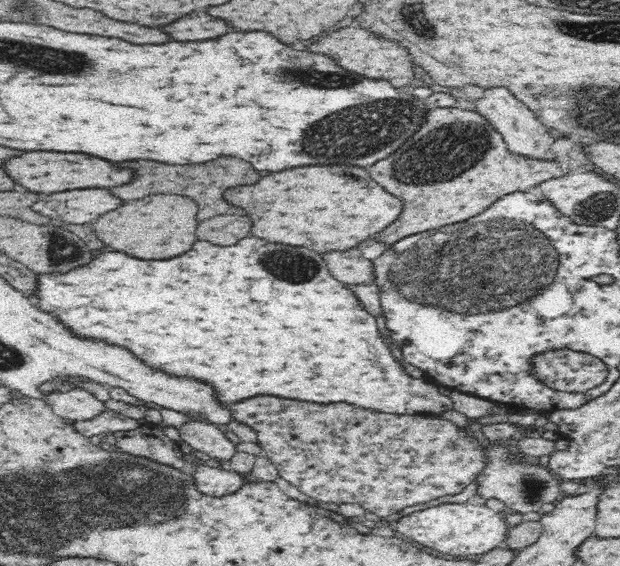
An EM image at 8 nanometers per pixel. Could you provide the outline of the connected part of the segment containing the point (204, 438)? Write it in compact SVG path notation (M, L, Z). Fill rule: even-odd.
M189 422L178 430L180 440L187 442L194 450L205 452L211 460L216 459L219 462L231 460L236 453L236 445L229 441L217 426L203 422Z

